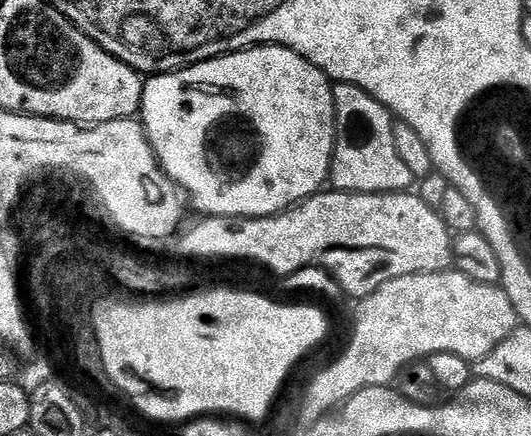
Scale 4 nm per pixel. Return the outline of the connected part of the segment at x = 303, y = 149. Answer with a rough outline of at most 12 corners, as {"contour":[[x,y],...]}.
{"contour":[[258,45],[146,78],[139,118],[198,212],[326,186],[334,84]]}

